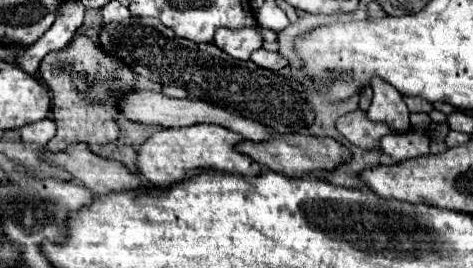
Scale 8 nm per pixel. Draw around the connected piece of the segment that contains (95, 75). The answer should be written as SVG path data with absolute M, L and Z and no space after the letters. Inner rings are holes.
M87 37L73 39L63 51L49 53L41 63L41 77L53 91L53 121L57 123L57 135L47 143L51 153L61 153L69 145L87 143L87 145L107 145L113 143L119 135L119 125L115 121L119 109L113 103L113 97L119 93L127 93L135 89L133 73L123 61L113 55L107 55L97 43L91 43ZM71 73L83 73L89 79L91 93L97 95L95 103L87 103L83 97L75 95L75 87L71 83Z

